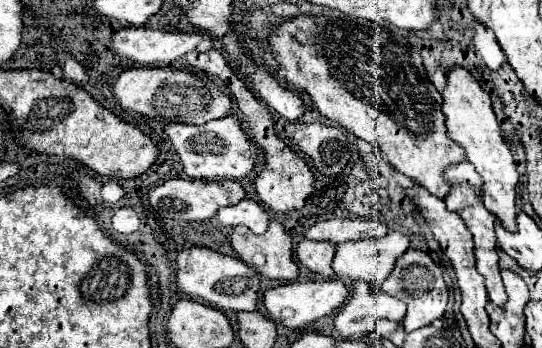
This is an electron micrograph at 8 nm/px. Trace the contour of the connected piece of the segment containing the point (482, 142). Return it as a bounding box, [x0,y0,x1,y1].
[443,68,519,230]

